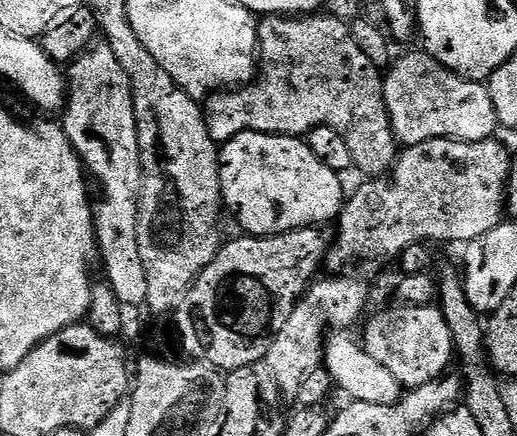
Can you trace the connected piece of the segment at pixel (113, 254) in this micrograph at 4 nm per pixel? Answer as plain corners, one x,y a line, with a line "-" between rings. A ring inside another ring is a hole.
107,42
97,43
80,53
66,68
66,101
62,127
70,138
74,150
84,162
89,173
96,175
100,183
100,196
104,200
96,200
94,215
96,217
96,243
99,257
104,258
106,283
118,294
120,303
143,305
148,299
146,290
146,266
142,266
142,254
138,254
138,234
136,219
138,218
138,202
140,187
144,181
144,167
140,161
140,143
136,129
136,111
134,110
134,94
130,86
130,78
126,78
126,70
122,70
118,58
114,58
114,50
110,50

